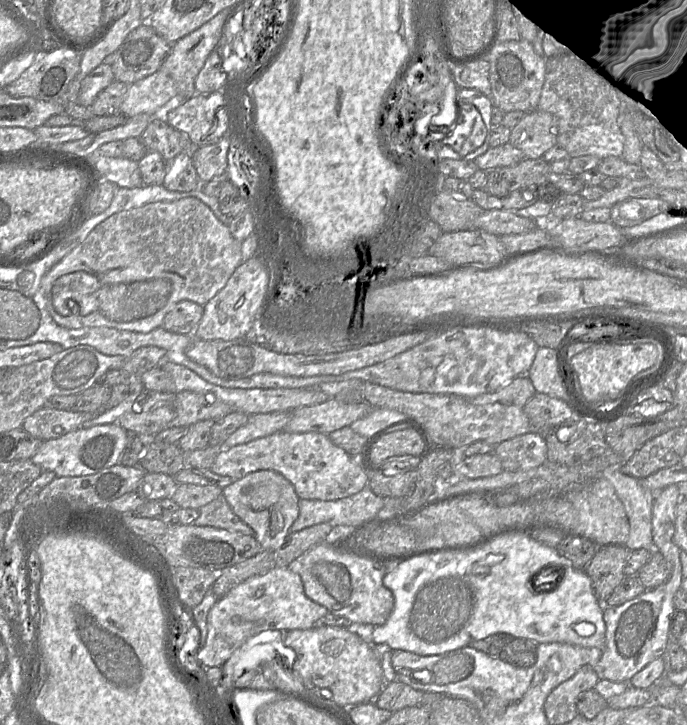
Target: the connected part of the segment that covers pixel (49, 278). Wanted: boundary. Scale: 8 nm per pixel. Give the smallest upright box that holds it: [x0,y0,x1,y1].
[43,197,242,333]

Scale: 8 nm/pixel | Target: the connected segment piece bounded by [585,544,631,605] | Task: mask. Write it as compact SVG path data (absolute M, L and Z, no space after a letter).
M624 545L599 546L585 571L591 578L598 600L605 605L606 599L625 577L624 567L631 551Z

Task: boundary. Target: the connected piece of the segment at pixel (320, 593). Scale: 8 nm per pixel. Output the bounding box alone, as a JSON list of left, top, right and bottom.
[295,529,394,628]

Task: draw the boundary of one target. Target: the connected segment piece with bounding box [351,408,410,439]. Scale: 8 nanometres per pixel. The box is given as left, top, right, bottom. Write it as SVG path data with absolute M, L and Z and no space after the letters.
M373 408L372 411L353 422L353 429L368 439L379 437L389 426L410 419L406 411L398 408Z

